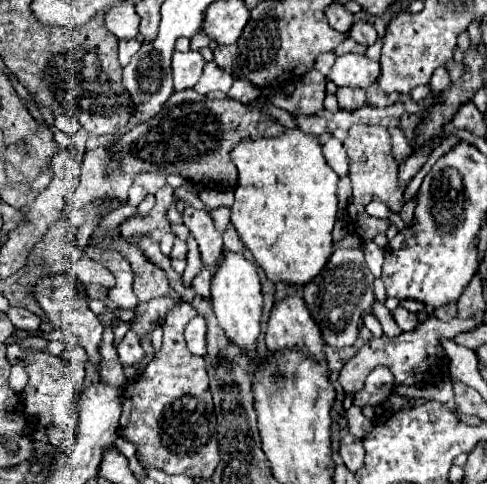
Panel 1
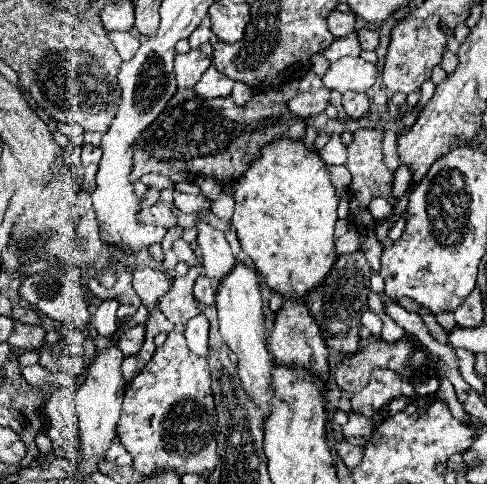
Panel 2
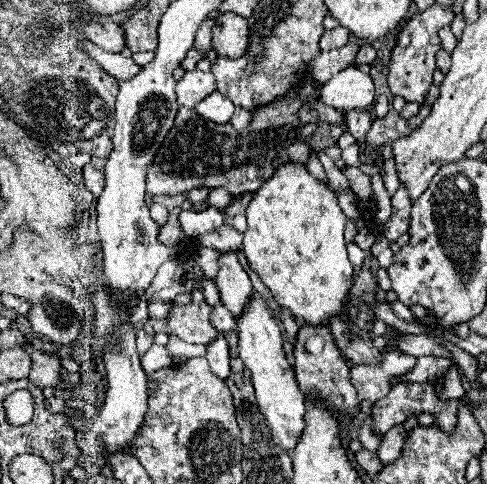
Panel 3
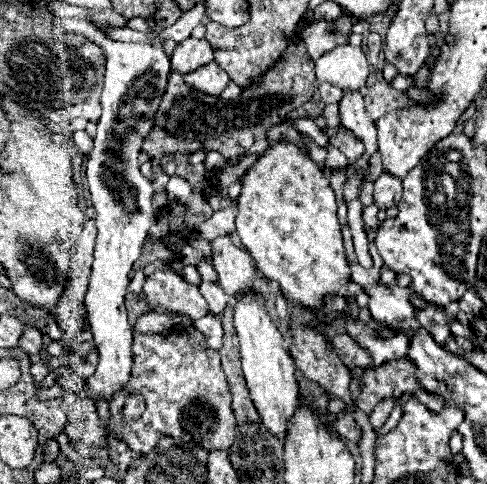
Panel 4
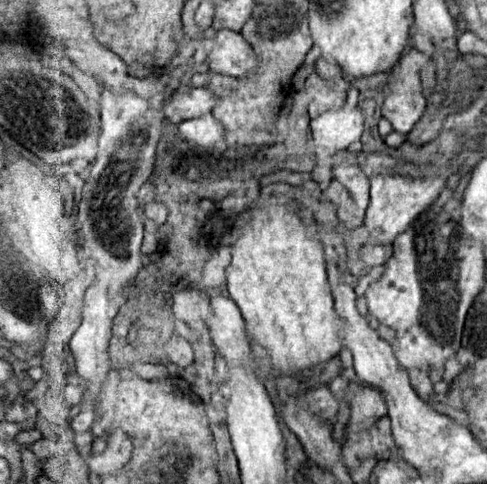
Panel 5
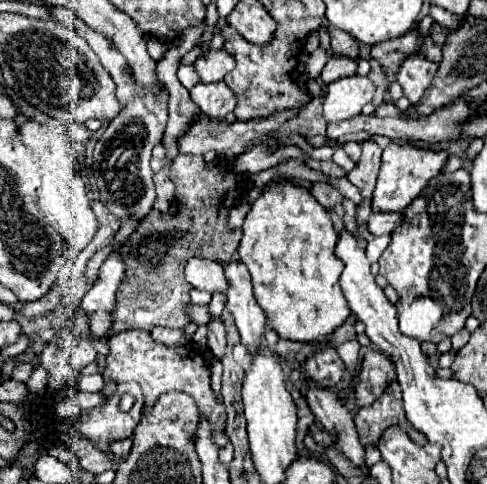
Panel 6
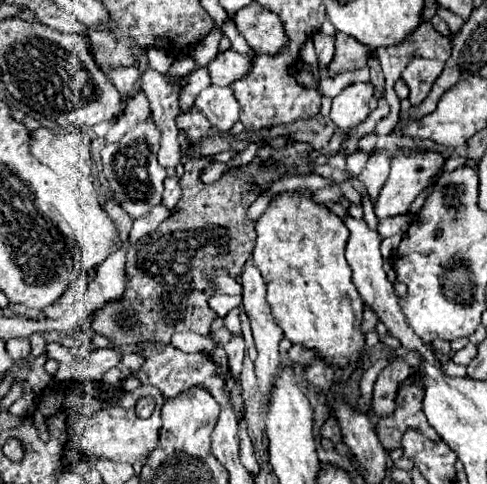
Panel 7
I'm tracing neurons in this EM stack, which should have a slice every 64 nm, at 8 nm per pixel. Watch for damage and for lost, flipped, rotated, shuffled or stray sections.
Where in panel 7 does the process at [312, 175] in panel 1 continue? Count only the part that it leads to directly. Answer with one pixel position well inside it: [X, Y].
[300, 247]

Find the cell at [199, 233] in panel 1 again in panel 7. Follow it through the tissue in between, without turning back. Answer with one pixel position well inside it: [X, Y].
[268, 335]

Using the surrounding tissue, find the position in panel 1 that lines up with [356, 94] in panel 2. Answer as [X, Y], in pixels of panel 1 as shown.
[356, 94]

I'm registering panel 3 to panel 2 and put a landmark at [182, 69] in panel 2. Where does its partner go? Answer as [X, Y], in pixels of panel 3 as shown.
[181, 91]

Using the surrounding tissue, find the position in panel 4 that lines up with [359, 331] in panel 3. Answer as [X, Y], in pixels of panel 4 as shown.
[347, 301]

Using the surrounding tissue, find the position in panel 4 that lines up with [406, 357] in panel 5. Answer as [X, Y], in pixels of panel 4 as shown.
[420, 299]

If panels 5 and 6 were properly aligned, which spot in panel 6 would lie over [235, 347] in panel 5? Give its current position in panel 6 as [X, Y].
[245, 310]

